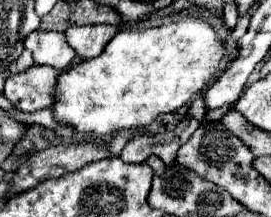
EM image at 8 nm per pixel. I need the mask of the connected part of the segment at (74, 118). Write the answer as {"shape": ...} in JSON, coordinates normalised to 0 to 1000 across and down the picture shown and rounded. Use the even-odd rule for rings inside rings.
{"shape":[[[679,78],[679,88],[657,88],[657,97],[635,97],[620,115],[583,115],[583,124],[494,124],[494,134],[443,134],[421,180],[384,217],[376,253],[354,263],[354,272],[317,272],[317,281],[295,281],[280,309],[236,327],[221,355],[214,355],[214,392],[207,392],[207,475],[199,475],[199,530],[214,558],[229,567],[258,567],[273,594],[288,594],[295,613],[310,622],[347,622],[347,631],[376,631],[376,622],[399,622],[413,604],[435,604],[435,594],[531,594],[546,585],[590,521],[627,521],[627,512],[649,512],[664,502],[679,475],[694,475],[723,429],[753,419],[768,392],[782,392],[782,373],[804,355],[812,336],[812,309],[819,290],[834,281],[834,198],[827,189],[804,189],[804,134],[768,106],[760,88],[745,78]]]}

